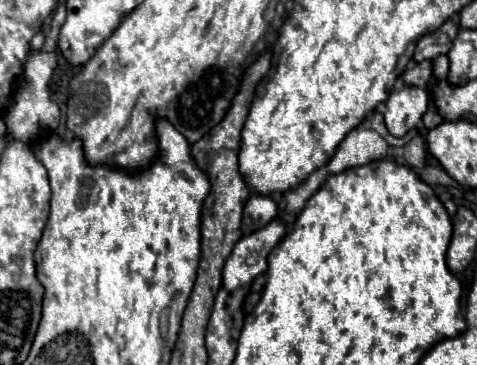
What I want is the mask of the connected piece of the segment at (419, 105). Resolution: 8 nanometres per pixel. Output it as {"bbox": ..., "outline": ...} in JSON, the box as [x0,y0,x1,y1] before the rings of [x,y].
{"bbox":[385,86,429,136],"outline":[[[405,86],[391,92],[387,100],[385,124],[393,136],[403,136],[411,130],[429,108],[429,92],[419,86]]]}

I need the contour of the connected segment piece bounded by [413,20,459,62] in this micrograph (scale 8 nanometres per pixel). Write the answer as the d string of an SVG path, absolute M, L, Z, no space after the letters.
M447 20L441 28L437 28L431 34L425 34L415 48L415 62L421 60L435 60L439 54L447 54L453 46L453 40L459 32L459 24L455 24L453 20Z

